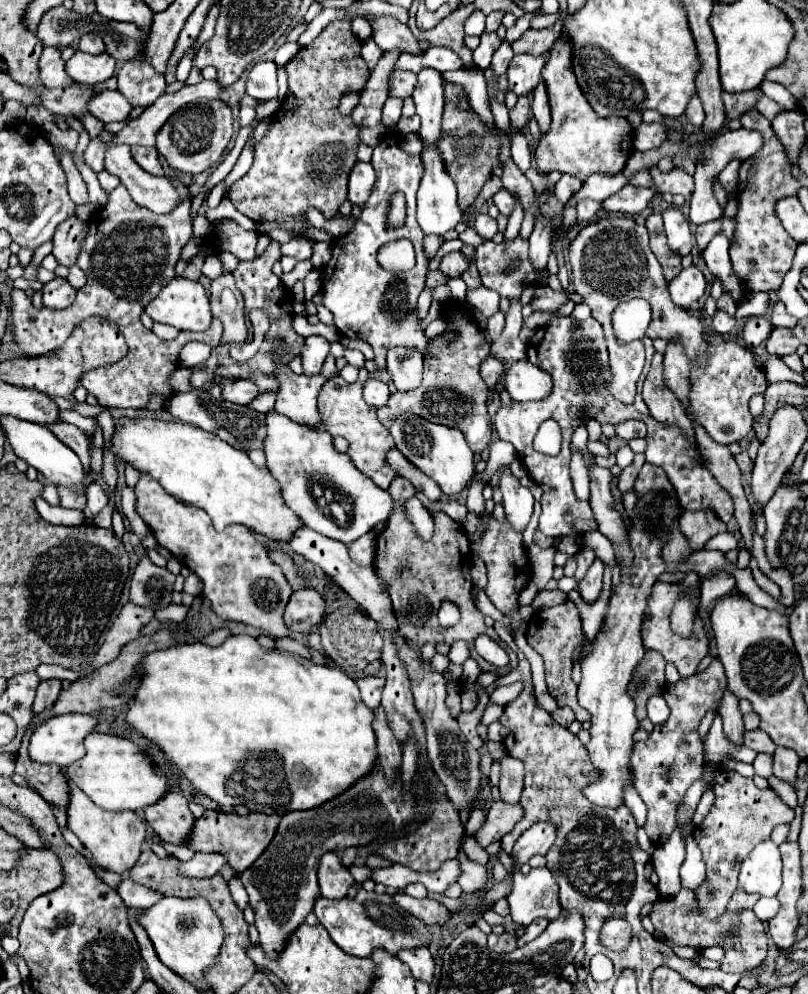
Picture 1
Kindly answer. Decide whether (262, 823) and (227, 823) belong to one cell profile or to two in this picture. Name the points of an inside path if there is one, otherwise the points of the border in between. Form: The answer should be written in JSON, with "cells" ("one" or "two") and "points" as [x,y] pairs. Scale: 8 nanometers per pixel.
{"cells":"one","points":[[244,824]]}

